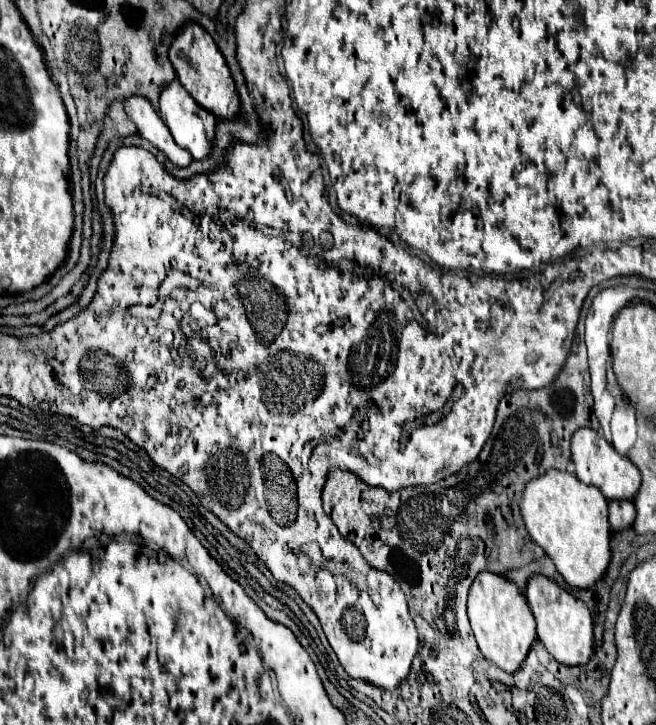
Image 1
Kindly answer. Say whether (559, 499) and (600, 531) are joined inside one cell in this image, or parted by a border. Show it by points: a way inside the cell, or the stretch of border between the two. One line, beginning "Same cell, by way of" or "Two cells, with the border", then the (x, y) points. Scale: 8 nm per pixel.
Same cell, by way of (590, 525), (602, 529)

